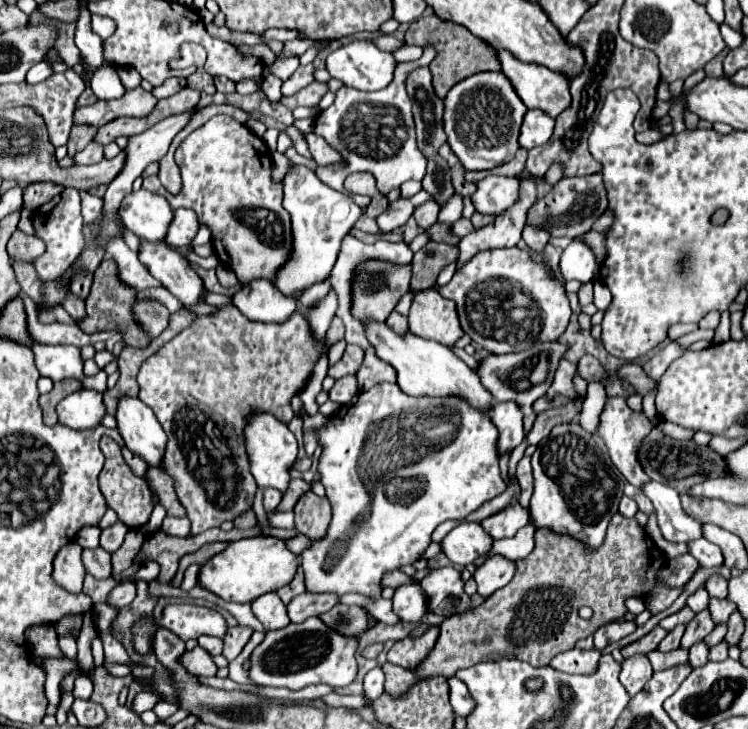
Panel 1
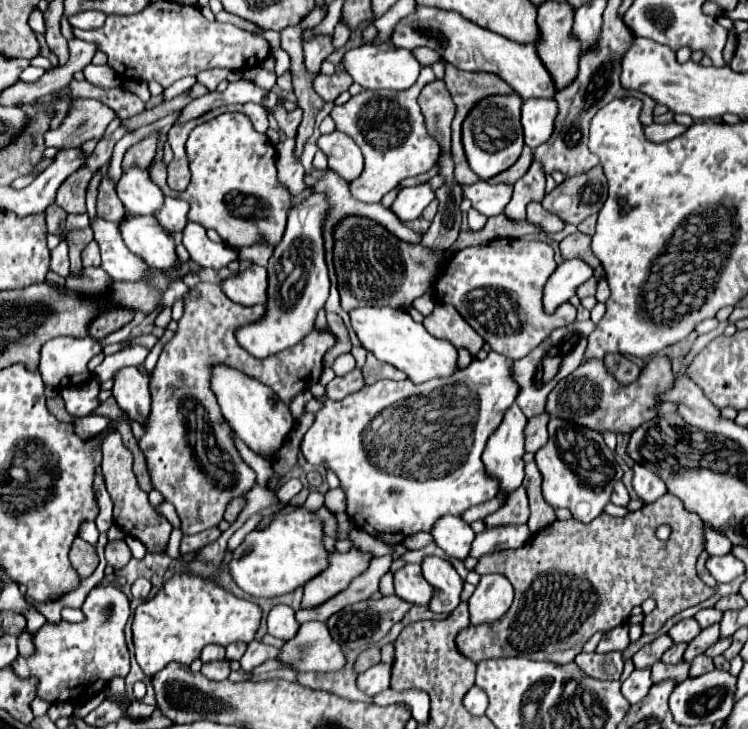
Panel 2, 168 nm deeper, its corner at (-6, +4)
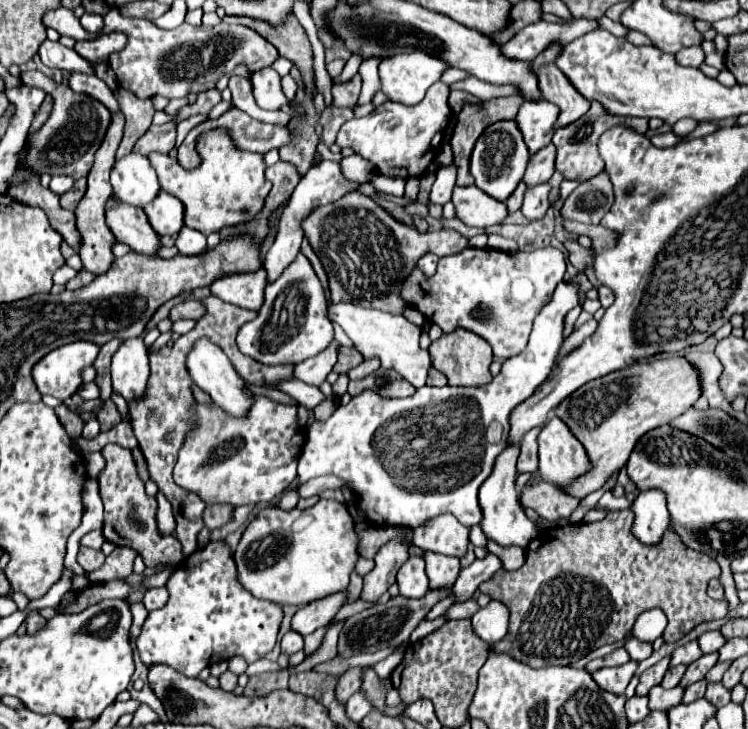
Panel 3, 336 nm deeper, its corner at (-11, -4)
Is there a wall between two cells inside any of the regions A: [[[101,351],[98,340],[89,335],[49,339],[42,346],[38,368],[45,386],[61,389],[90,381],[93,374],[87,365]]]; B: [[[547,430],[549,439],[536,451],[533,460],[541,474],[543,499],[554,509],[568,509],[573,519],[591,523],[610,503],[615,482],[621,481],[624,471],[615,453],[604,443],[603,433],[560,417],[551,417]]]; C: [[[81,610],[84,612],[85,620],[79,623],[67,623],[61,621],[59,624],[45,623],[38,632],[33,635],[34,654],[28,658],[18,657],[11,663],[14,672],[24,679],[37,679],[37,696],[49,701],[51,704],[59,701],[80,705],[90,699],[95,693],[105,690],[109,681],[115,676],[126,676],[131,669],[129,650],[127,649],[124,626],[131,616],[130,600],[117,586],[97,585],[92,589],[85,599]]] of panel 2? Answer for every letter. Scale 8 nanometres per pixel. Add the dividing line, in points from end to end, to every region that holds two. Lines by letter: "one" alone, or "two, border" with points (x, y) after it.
A: one
B: one
C: one

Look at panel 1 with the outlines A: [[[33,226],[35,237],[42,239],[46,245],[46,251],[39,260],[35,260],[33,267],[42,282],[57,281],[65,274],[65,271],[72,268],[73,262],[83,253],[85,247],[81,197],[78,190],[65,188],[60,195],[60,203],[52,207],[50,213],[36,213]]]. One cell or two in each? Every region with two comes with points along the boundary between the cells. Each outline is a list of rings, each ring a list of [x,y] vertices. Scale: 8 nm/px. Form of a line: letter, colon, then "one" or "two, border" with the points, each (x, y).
A: one

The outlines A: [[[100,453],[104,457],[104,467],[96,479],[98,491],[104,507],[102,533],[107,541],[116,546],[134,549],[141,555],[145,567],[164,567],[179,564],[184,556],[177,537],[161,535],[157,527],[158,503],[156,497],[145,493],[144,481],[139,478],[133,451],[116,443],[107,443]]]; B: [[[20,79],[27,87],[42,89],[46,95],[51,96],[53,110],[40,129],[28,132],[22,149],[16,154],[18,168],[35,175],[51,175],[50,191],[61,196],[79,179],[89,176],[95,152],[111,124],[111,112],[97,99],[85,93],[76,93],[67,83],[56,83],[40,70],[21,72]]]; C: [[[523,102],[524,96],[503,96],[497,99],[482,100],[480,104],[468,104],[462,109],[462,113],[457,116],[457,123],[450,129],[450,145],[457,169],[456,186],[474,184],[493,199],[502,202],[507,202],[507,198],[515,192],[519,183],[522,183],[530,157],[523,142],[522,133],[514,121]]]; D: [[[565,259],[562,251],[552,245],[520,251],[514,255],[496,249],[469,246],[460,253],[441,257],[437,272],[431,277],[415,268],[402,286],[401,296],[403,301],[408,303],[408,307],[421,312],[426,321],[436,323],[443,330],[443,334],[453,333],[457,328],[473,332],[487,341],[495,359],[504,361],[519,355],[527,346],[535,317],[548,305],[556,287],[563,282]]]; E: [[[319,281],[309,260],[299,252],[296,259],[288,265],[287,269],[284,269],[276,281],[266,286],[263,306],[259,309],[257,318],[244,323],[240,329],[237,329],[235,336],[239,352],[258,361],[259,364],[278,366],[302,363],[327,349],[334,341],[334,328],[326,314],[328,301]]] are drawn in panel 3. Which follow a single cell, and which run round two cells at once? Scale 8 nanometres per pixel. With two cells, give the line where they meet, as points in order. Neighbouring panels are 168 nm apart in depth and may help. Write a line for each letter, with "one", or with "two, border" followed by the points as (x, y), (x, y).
A: one
B: two, border (52, 178), (57, 174), (64, 174), (75, 182)
C: two, border (513, 120), (493, 122), (478, 136), (469, 158), (469, 172), (474, 183)
D: one
E: one

